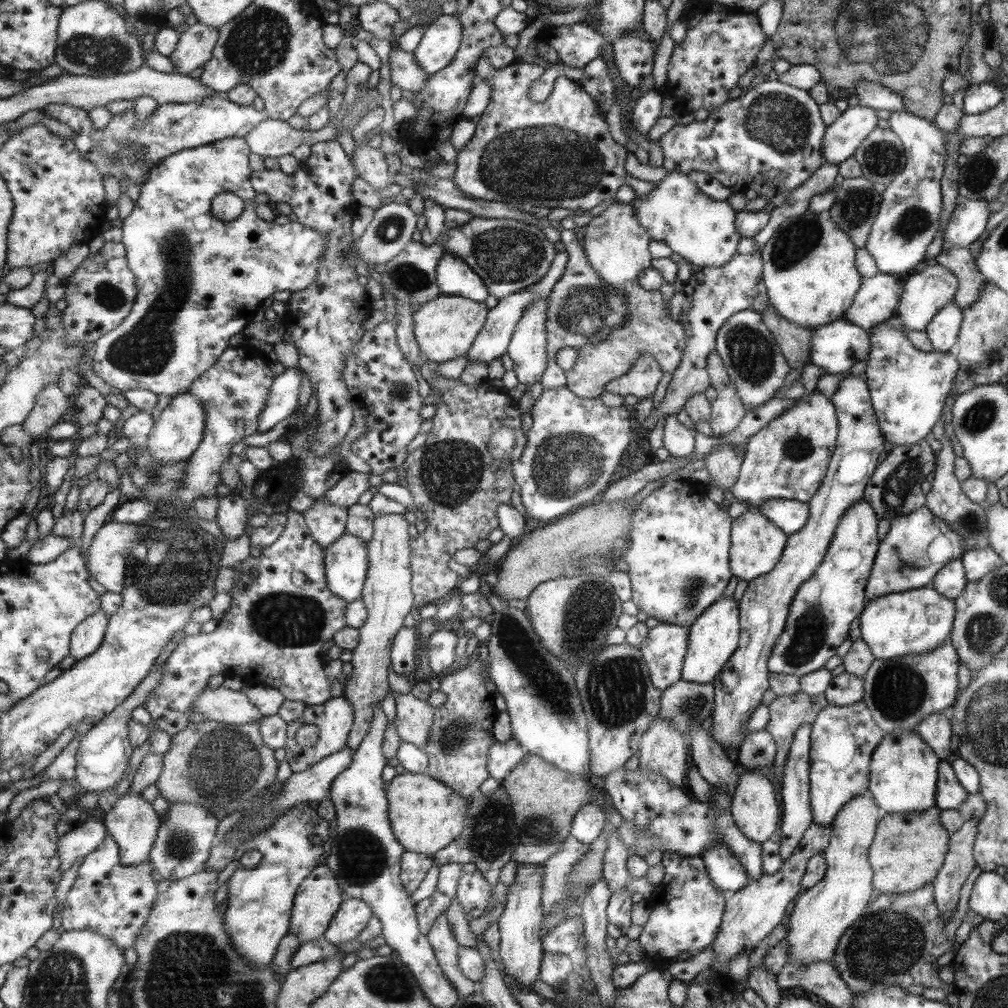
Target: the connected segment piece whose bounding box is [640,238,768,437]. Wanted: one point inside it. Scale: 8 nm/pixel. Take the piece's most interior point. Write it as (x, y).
(710, 296)

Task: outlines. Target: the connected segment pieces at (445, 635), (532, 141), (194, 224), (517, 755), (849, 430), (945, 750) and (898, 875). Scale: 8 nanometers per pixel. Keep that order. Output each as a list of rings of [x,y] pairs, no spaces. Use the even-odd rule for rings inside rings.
[[[440,630],[430,638],[429,656],[434,678],[441,678],[455,664],[455,648],[459,635],[459,630]]]
[[[481,58],[481,61],[478,63],[477,72],[478,72],[478,81],[487,79],[494,84],[492,101],[485,112],[480,116],[480,121],[476,127],[475,137],[458,152],[458,157],[456,160],[457,169],[453,180],[457,183],[457,186],[465,191],[467,194],[474,196],[475,198],[482,198],[485,200],[506,202],[506,203],[515,203],[523,202],[526,204],[534,204],[535,206],[546,206],[550,209],[553,208],[568,208],[574,212],[582,212],[584,210],[595,210],[597,206],[601,206],[603,200],[611,198],[615,194],[615,190],[621,186],[621,184],[629,185],[634,192],[634,201],[643,199],[645,195],[649,195],[650,192],[656,187],[654,182],[642,181],[633,176],[627,176],[626,172],[623,172],[623,160],[625,160],[625,150],[615,141],[611,140],[609,132],[607,132],[608,124],[605,124],[606,119],[605,115],[601,114],[601,110],[597,105],[597,102],[591,98],[583,87],[580,84],[577,84],[575,81],[567,78],[561,77],[554,82],[553,90],[550,92],[550,95],[543,102],[533,102],[529,98],[529,88],[535,80],[539,80],[545,72],[543,66],[537,66],[537,64],[527,64],[527,63],[516,63],[514,62],[511,66],[503,69],[495,69],[493,66],[489,65],[486,58]]]
[[[233,138],[221,141],[215,145],[200,146],[196,149],[183,150],[173,156],[164,158],[158,167],[153,167],[146,180],[141,185],[141,197],[135,201],[130,215],[123,220],[123,235],[121,241],[125,243],[128,263],[133,274],[136,276],[137,286],[140,290],[136,304],[132,308],[132,313],[124,320],[124,323],[105,334],[96,342],[93,353],[93,370],[97,376],[102,378],[107,384],[118,388],[122,392],[133,390],[134,388],[144,388],[155,394],[177,396],[187,393],[193,381],[196,381],[203,373],[208,372],[213,365],[220,361],[221,355],[230,347],[230,336],[241,334],[252,316],[257,314],[257,310],[262,307],[263,300],[271,298],[277,292],[288,290],[291,293],[301,292],[315,284],[322,256],[328,249],[328,236],[322,232],[305,226],[302,222],[289,222],[287,226],[261,220],[257,216],[256,188],[252,183],[252,147],[247,143],[246,138]],[[232,192],[245,201],[243,214],[234,221],[219,220],[212,211],[212,204],[219,194]]]
[[[515,738],[504,742],[497,741],[491,746],[488,764],[489,776],[492,776],[499,785],[503,784],[512,770],[523,762],[527,753],[527,750]]]
[[[841,373],[842,379],[838,389],[832,395],[832,405],[839,420],[839,432],[836,436],[836,448],[829,461],[824,481],[807,502],[809,507],[807,521],[797,533],[788,536],[780,560],[767,574],[749,581],[742,597],[738,601],[740,608],[739,644],[724,668],[738,676],[737,686],[730,692],[721,688],[719,680],[712,682],[715,689],[715,705],[711,714],[711,738],[723,751],[736,750],[740,747],[744,726],[748,724],[752,711],[760,705],[761,695],[768,688],[767,662],[772,653],[777,637],[784,630],[788,619],[792,598],[824,560],[832,542],[836,526],[845,511],[851,509],[861,497],[871,474],[874,474],[883,450],[883,438],[879,434],[877,421],[873,416],[873,406],[868,385],[863,377],[850,377]]]
[[[949,709],[932,712],[924,720],[918,722],[913,730],[932,748],[933,755],[942,761],[951,761],[955,757],[955,751],[949,748],[952,733],[950,720]]]
[[[932,807],[924,812],[885,813],[876,824],[869,860],[873,862],[872,888],[883,893],[913,892],[930,884],[944,864],[949,834],[939,819],[940,810]]]

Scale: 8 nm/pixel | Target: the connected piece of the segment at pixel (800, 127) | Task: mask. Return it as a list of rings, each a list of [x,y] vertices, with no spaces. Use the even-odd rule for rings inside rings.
[[[767,79],[746,88],[731,102],[709,111],[708,117],[702,122],[693,121],[686,126],[675,124],[659,138],[657,144],[661,148],[662,166],[666,172],[706,172],[730,192],[755,190],[757,196],[766,198],[769,204],[776,207],[790,190],[805,182],[817,168],[822,167],[824,159],[820,150],[826,132],[827,124],[820,117],[819,104],[808,91],[789,86],[778,79]]]

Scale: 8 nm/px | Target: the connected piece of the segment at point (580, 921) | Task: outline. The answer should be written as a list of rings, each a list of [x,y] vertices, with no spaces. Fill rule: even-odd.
[[[582,914],[580,917],[565,919],[555,930],[544,936],[544,951],[571,954],[574,950],[579,950],[584,932],[585,921]]]

